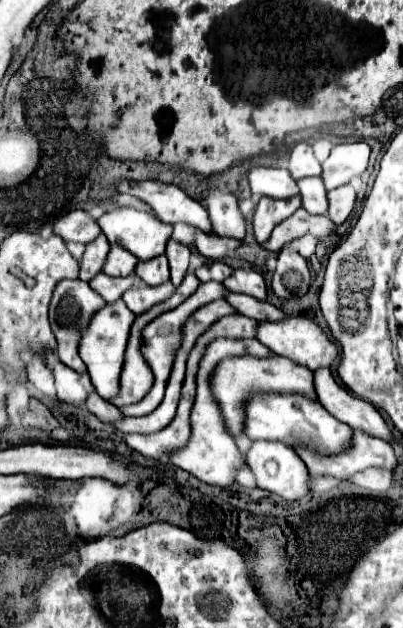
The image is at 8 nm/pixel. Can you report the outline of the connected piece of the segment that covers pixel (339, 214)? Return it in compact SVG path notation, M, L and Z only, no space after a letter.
M342 185L342 187L328 191L328 203L330 203L328 217L336 225L344 223L354 207L354 201L356 201L356 191L352 189L352 185Z

